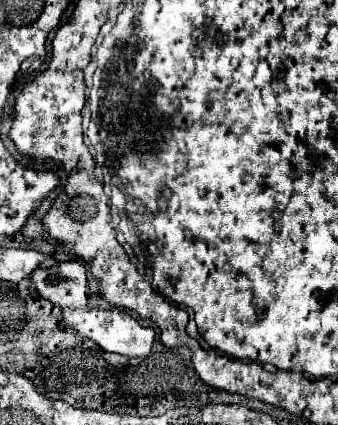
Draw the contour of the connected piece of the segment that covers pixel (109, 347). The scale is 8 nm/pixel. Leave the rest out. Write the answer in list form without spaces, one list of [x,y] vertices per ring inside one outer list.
[[[75,308],[75,310],[63,310],[65,322],[69,326],[73,326],[81,336],[93,340],[95,344],[99,344],[105,352],[115,352],[115,354],[123,354],[129,358],[137,358],[137,356],[147,356],[151,352],[153,340],[155,340],[155,330],[151,326],[141,326],[133,316],[129,316],[123,310],[99,310],[99,308]]]

